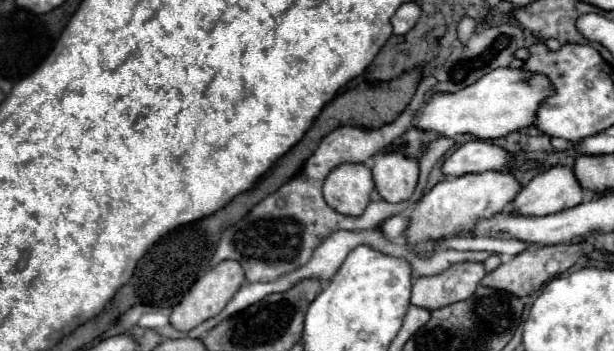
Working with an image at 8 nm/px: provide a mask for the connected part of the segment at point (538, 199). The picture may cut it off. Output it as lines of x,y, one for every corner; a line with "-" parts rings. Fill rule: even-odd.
549,167
547,171
535,175
529,185
517,193
509,205
509,211
525,217
547,215
575,207
583,199
585,193
579,187
573,169

